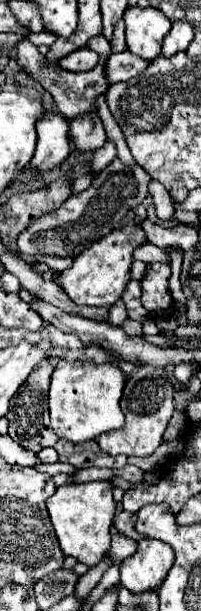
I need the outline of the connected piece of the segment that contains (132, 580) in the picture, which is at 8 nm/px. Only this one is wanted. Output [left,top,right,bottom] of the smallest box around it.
[120,537,174,593]

